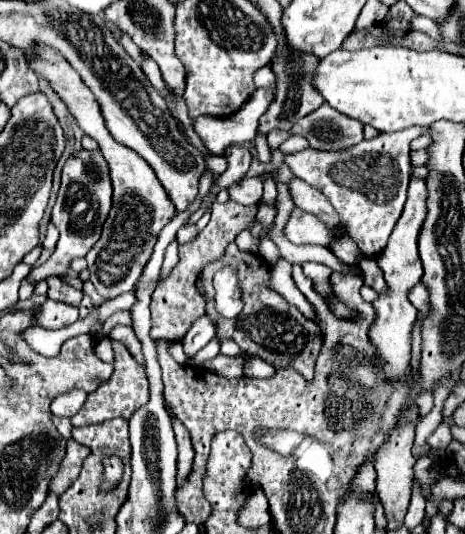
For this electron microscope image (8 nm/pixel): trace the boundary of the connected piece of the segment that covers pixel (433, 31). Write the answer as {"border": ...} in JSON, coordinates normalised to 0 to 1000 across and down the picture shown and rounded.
{"border":[[[892,32],[892,36],[884,39],[884,54],[923,62],[923,69],[944,73],[944,54],[940,54],[940,47],[935,47],[931,36],[918,36],[918,32]]]}

